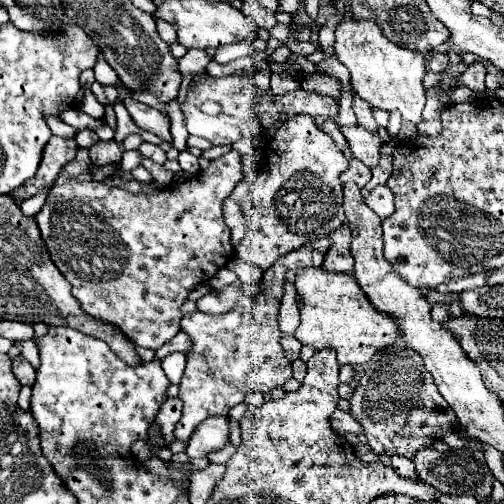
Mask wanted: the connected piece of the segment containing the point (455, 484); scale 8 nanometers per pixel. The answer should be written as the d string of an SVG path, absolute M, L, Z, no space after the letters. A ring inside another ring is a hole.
M434 446L430 448L420 448L420 452L416 452L416 456L412 456L412 462L416 466L416 474L422 482L434 486L440 492L446 494L474 494L476 498L486 498L492 494L492 482L494 476L490 472L490 468L484 464L484 456L480 456L478 450L472 448L460 448L460 450L446 450L440 452Z

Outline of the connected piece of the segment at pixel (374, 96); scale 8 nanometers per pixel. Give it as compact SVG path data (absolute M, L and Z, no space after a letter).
M346 20L336 26L334 42L336 58L350 72L352 92L366 100L374 108L386 112L400 110L404 122L420 124L422 108L426 104L426 92L422 86L422 76L426 74L426 60L422 54L398 48L380 32L374 20Z

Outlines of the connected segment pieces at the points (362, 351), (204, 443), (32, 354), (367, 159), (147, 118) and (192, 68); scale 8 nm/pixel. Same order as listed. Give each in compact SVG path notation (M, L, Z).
M306 268L298 272L294 286L300 294L300 326L294 338L314 350L334 348L338 364L356 366L368 362L376 352L398 340L400 332L392 316L374 310L354 276L330 274L324 272L324 268Z
M208 416L192 434L186 454L190 458L208 456L212 450L224 448L228 444L228 422L224 416Z
M28 340L28 342L14 342L14 346L18 346L20 354L22 354L34 368L40 366L40 360L38 360L38 348L36 348L36 344L34 344L32 340Z
M342 126L340 128L344 138L348 140L348 146L352 150L352 154L362 160L368 168L374 168L378 164L380 158L380 146L382 140L378 136L378 132L366 130L362 126Z
M128 94L124 98L124 104L132 116L132 120L142 128L148 130L152 134L156 134L158 138L162 138L164 142L172 142L172 134L170 134L170 116L158 108L150 108L146 104L134 102L132 94Z
M190 48L190 50L186 52L186 56L178 60L180 72L182 72L182 74L198 74L198 72L206 70L206 66L208 66L210 60L212 60L212 58L210 58L210 54L208 54L206 50Z

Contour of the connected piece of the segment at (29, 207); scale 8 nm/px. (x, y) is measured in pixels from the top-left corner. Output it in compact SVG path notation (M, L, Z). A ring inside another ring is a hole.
M54 182L46 184L46 188L44 188L44 190L40 190L36 196L32 196L32 198L28 198L28 200L20 202L20 208L22 208L22 212L24 212L26 216L34 216L34 214L40 210L40 206L44 206L44 200L46 200L46 196L48 196L48 192L50 192L52 184L54 184Z

